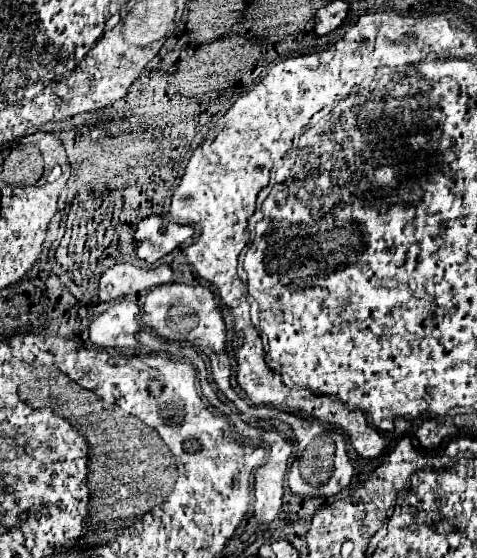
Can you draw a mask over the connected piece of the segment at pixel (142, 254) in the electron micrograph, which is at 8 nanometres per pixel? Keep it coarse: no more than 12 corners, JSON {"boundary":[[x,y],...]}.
{"boundary":[[161,216],[137,224],[137,256],[149,264],[195,232]]}

